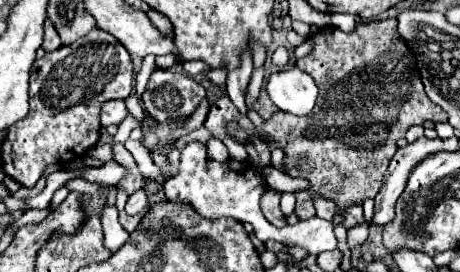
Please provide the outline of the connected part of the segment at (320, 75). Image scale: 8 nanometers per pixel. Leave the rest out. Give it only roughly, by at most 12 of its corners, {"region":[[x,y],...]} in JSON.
{"region":[[395,19],[325,27],[297,67],[315,109],[227,129],[333,201],[379,193],[395,141],[439,109]]}

